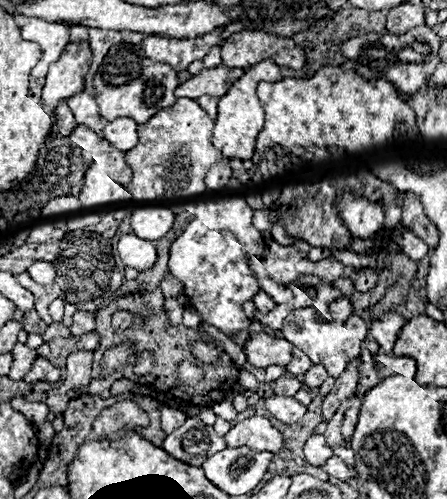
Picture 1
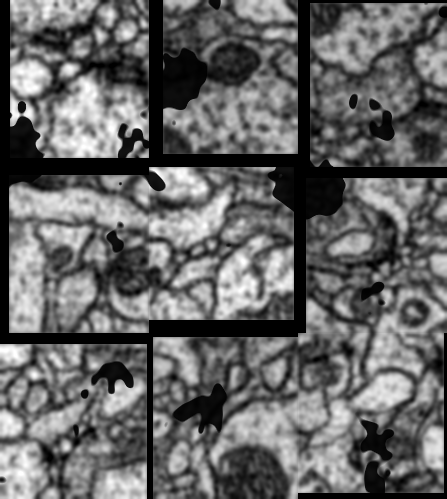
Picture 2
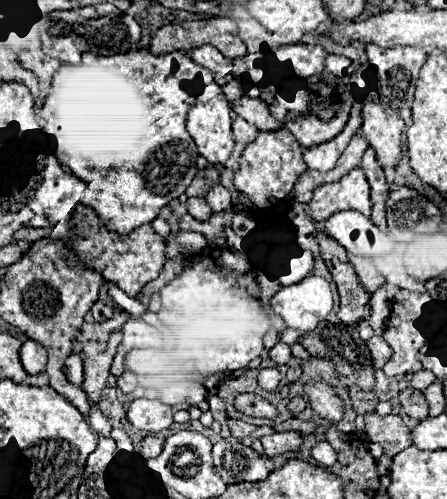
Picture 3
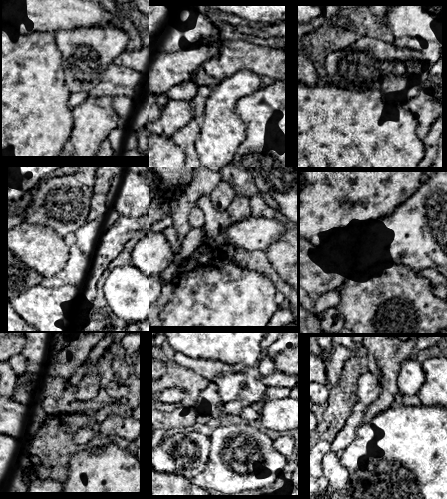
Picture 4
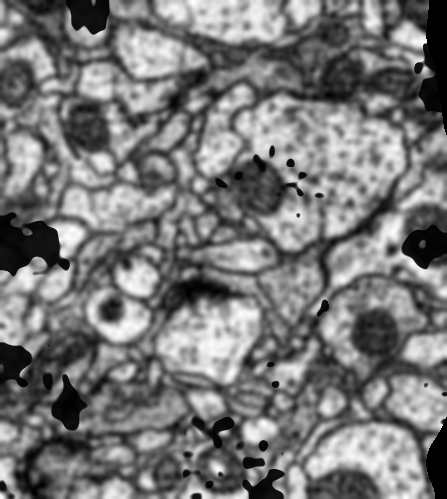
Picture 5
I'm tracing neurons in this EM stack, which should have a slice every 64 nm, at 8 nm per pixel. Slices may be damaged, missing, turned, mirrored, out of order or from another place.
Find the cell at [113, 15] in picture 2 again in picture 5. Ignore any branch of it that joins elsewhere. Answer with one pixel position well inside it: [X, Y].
[206, 225]

